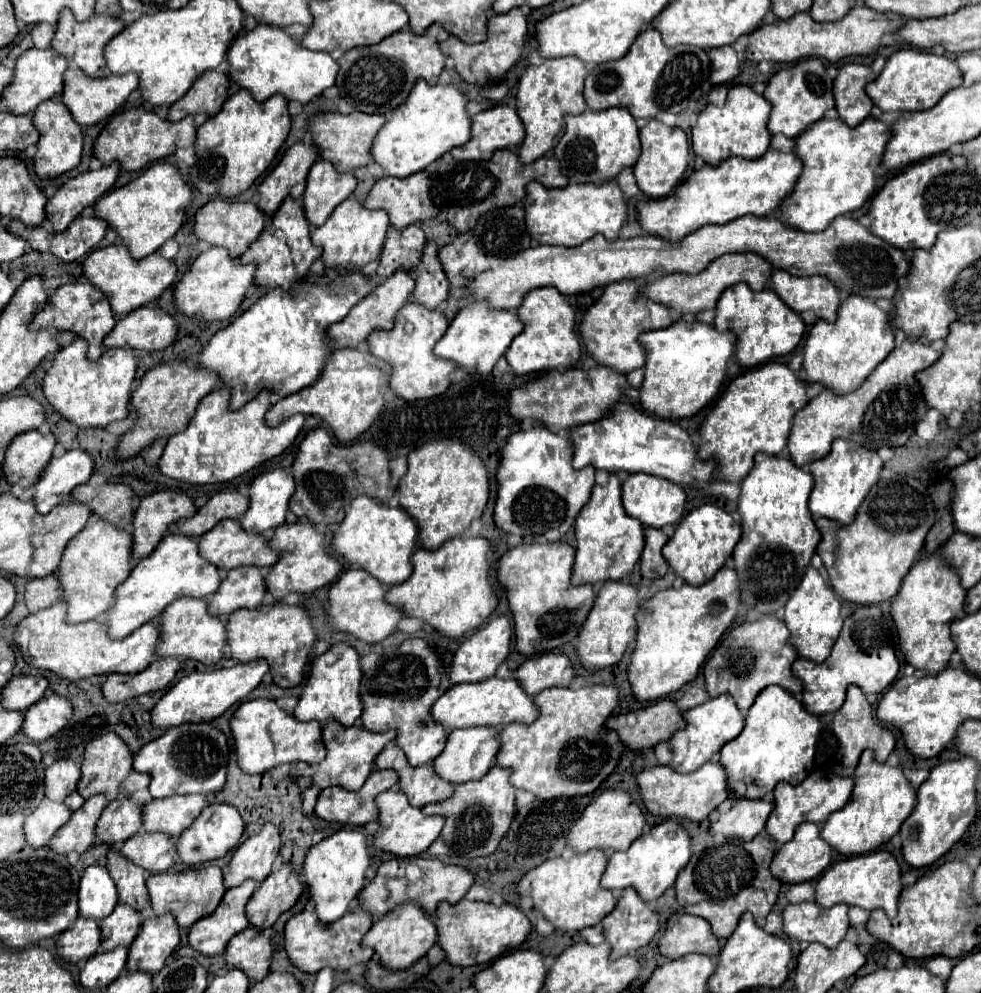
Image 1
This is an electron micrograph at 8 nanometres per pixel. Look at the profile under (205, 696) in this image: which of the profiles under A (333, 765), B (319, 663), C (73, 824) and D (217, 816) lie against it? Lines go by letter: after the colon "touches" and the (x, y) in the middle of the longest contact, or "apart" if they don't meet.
A: apart
B: apart
C: apart
D: apart

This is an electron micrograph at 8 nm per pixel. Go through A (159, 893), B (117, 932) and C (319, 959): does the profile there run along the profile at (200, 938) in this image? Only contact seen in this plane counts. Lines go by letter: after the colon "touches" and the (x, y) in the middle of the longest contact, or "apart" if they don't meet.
A: touches (211, 912)
B: apart
C: apart

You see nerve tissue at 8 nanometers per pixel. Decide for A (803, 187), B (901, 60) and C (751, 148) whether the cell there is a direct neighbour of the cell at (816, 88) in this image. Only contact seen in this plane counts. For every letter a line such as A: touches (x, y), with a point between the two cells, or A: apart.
A: touches (808, 126)
B: apart
C: touches (769, 114)

